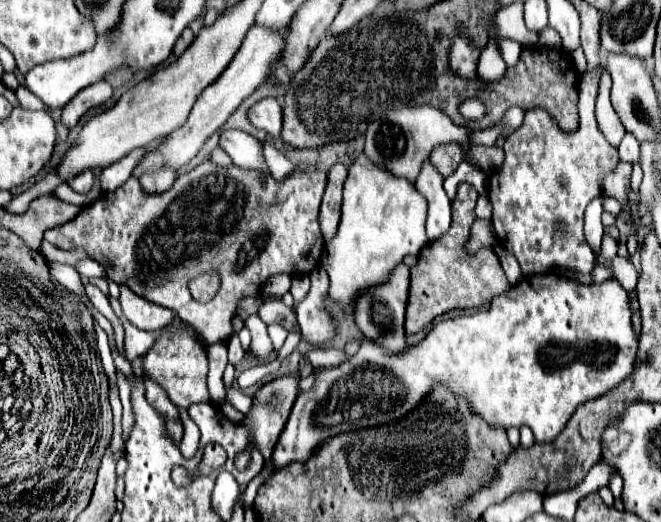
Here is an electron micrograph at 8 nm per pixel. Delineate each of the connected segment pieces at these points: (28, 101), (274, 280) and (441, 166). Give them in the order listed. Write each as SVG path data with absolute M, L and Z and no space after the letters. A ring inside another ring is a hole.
M26 88L17 89L15 93L23 108L29 110L48 110L48 106Z
M278 274L269 278L263 286L264 294L276 294L278 296L283 296L286 292L290 290L292 276L288 274Z
M444 144L444 146L438 146L432 154L430 154L430 162L434 164L434 168L446 178L450 176L458 164L462 160L466 160L468 154L462 150L462 146L458 144Z

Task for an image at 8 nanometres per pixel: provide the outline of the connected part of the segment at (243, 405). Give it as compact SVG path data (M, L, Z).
M228 386L226 390L224 390L224 400L222 400L222 404L232 404L236 410L240 410L240 412L248 412L248 408L250 408L250 398L246 398L238 388L234 388L234 386Z

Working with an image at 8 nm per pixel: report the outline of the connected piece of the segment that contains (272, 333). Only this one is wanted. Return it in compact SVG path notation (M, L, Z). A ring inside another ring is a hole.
M268 326L268 336L270 336L272 344L274 344L274 350L280 350L284 340L286 340L286 336L288 336L288 332L282 326Z

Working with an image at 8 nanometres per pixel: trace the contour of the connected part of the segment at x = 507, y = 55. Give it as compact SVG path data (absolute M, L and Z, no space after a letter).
M504 38L500 40L500 52L508 66L514 66L520 60L522 50L524 50L524 44L518 40L504 40Z

